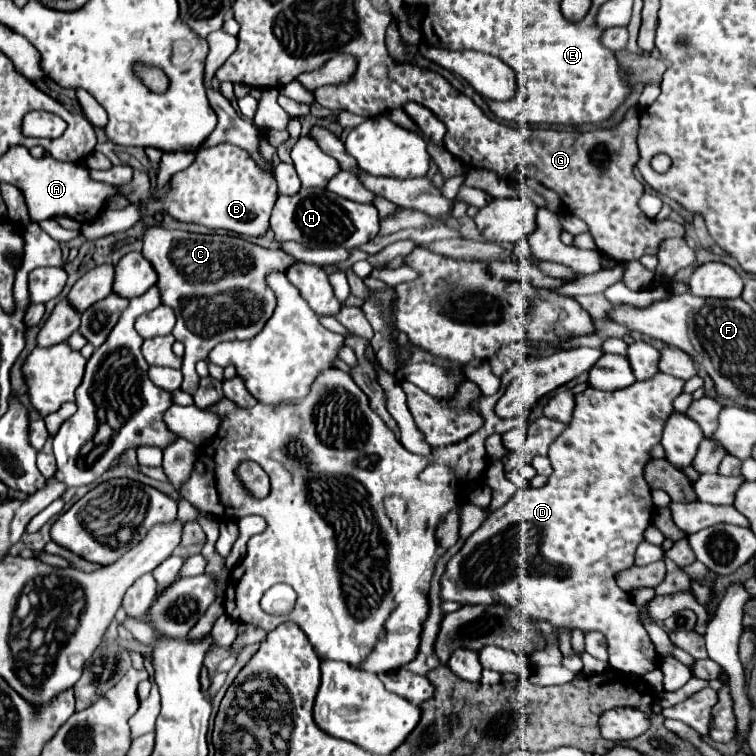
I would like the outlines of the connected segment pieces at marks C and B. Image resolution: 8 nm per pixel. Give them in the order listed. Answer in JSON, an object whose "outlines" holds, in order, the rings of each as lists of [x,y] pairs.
{"outlines":[[[[147,226],[143,230],[143,256],[153,264],[159,274],[157,286],[161,288],[163,304],[173,308],[177,316],[177,324],[173,328],[175,340],[185,344],[183,356],[183,384],[181,388],[189,394],[197,392],[199,376],[195,372],[195,364],[209,356],[209,352],[225,340],[249,340],[261,332],[265,322],[271,318],[275,310],[275,294],[265,284],[265,274],[271,270],[289,268],[293,264],[293,256],[283,250],[269,250],[257,244],[251,244],[239,236],[219,236],[219,234],[193,234],[183,230],[167,230],[161,226]]],[[[233,144],[199,148],[195,160],[185,170],[173,174],[171,192],[165,198],[151,200],[145,206],[129,204],[123,210],[105,210],[93,224],[81,224],[79,232],[87,240],[97,240],[109,234],[119,234],[135,226],[145,214],[167,212],[181,222],[197,222],[209,228],[223,228],[243,236],[261,236],[269,228],[269,216],[277,200],[277,182],[261,172],[253,158]]]]}

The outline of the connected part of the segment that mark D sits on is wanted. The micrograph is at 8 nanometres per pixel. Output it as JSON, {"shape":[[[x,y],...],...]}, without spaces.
{"shape":[[[657,372],[657,376],[635,382],[623,390],[597,392],[587,388],[577,394],[571,424],[549,448],[553,474],[547,486],[519,490],[505,506],[493,510],[489,518],[467,538],[441,578],[441,598],[463,604],[505,604],[535,620],[549,620],[555,628],[601,630],[609,642],[609,664],[621,672],[645,676],[659,668],[659,654],[637,618],[631,594],[615,584],[615,576],[635,562],[635,550],[651,524],[653,500],[643,478],[651,448],[661,442],[673,400],[683,392],[683,380]]]}

